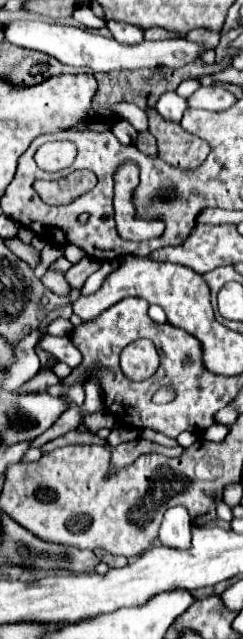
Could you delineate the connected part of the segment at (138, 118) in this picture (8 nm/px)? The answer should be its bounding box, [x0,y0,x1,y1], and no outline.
[110,103,148,131]

